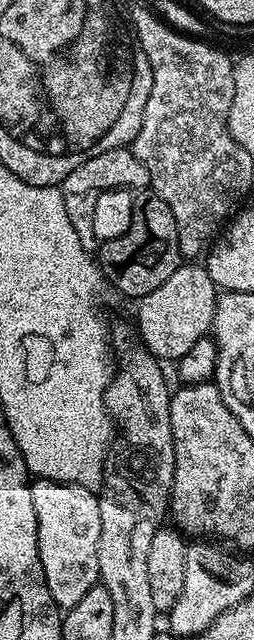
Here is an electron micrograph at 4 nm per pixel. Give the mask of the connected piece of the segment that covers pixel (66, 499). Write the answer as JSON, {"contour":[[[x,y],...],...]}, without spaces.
{"contour":[[[56,480],[30,481],[33,514],[37,514],[37,554],[45,570],[45,586],[61,610],[77,606],[99,584],[97,542],[101,542],[101,506],[90,488]]]}

